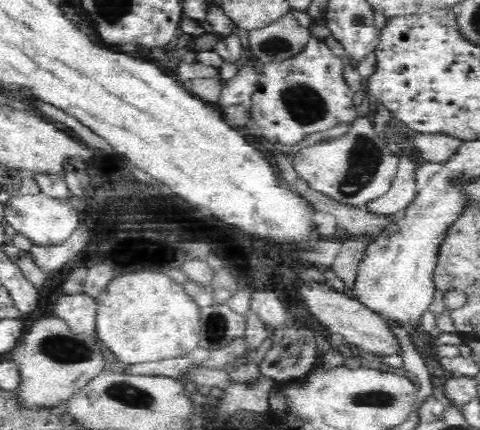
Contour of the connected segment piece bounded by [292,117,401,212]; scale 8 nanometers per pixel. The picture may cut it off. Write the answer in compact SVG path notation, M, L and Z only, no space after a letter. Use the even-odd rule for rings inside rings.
M358 117L348 134L300 149L293 155L293 170L313 191L337 203L367 211L367 204L387 194L395 182L400 159L379 137L372 123Z

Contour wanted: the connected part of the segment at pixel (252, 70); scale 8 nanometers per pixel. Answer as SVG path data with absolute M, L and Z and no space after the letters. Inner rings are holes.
M254 64L238 67L236 75L224 82L219 103L222 106L232 106L232 104L249 102L258 82L259 75Z

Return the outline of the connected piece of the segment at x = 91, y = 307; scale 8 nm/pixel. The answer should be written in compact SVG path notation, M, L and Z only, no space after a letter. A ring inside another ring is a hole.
M86 293L62 296L53 314L63 318L74 332L91 334L96 332L97 299Z

